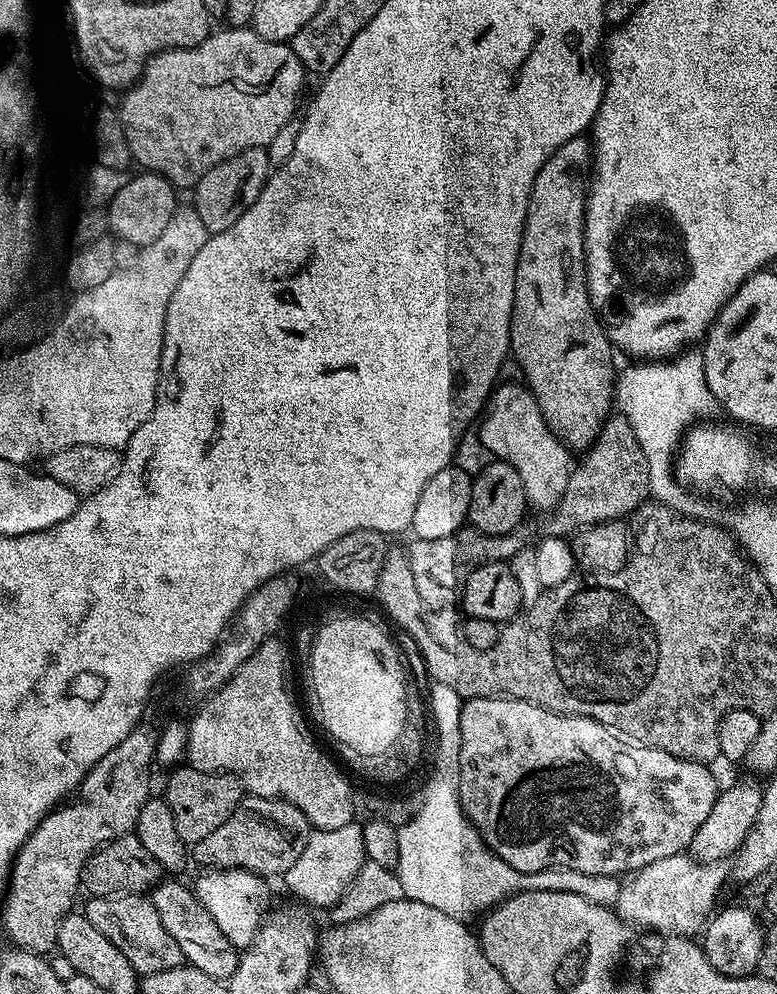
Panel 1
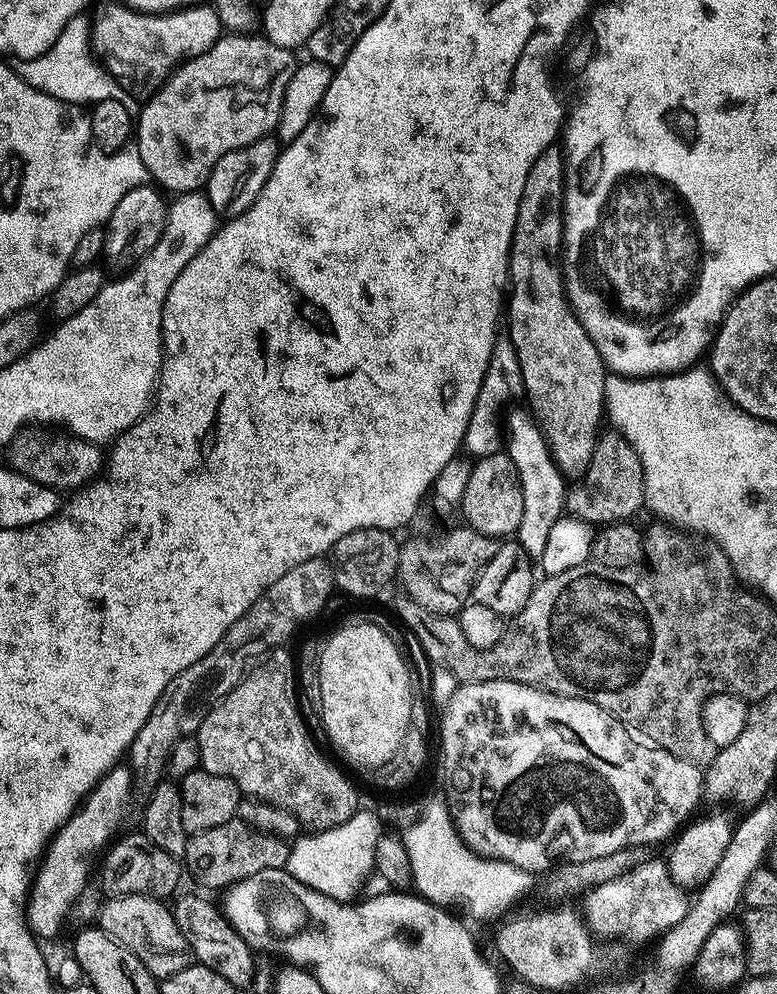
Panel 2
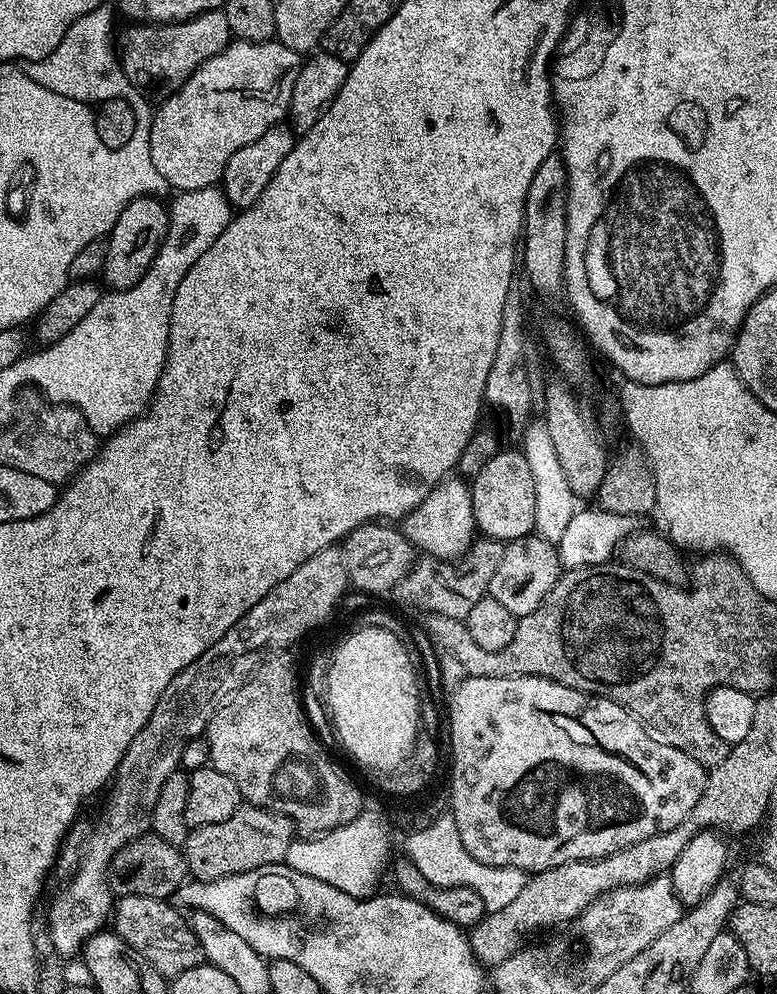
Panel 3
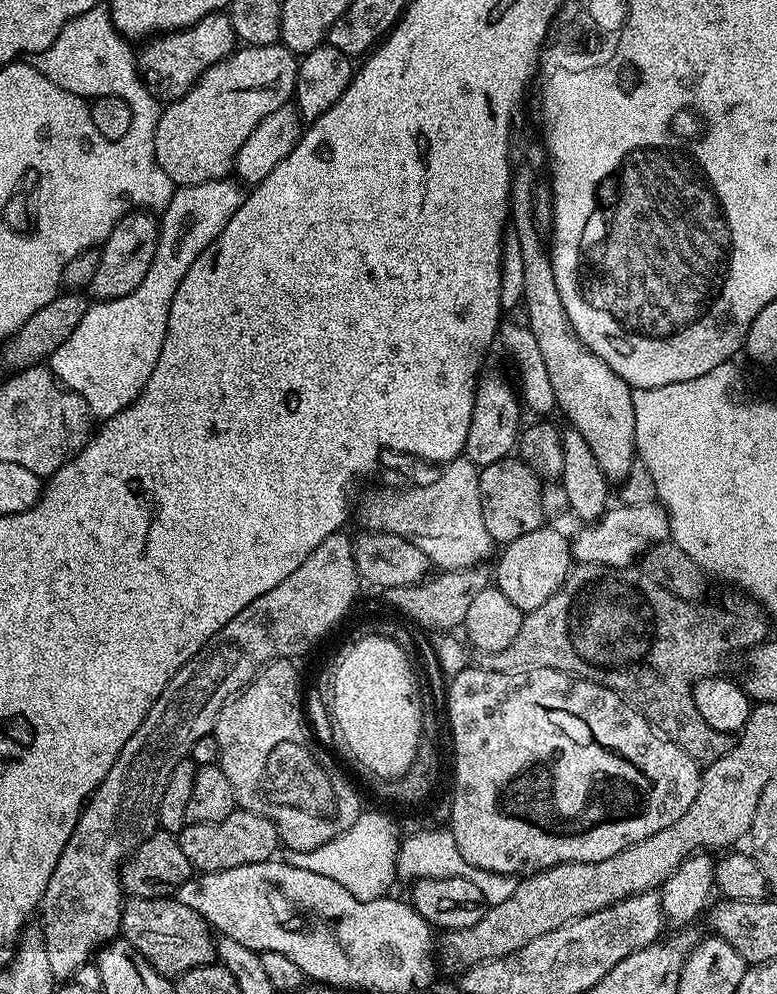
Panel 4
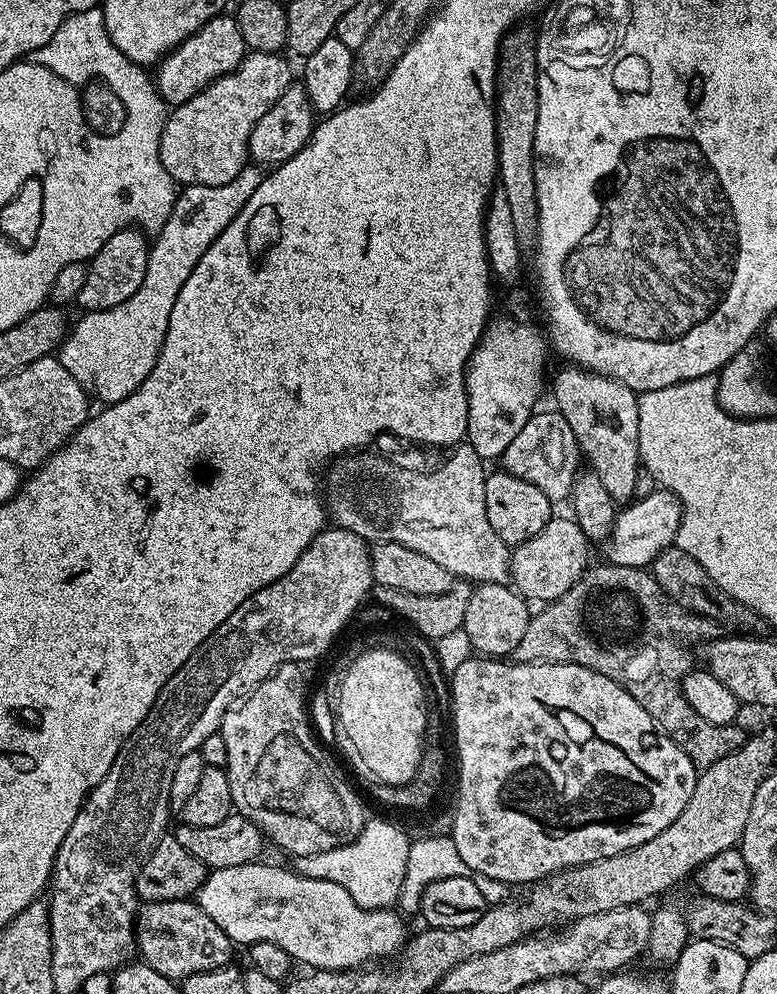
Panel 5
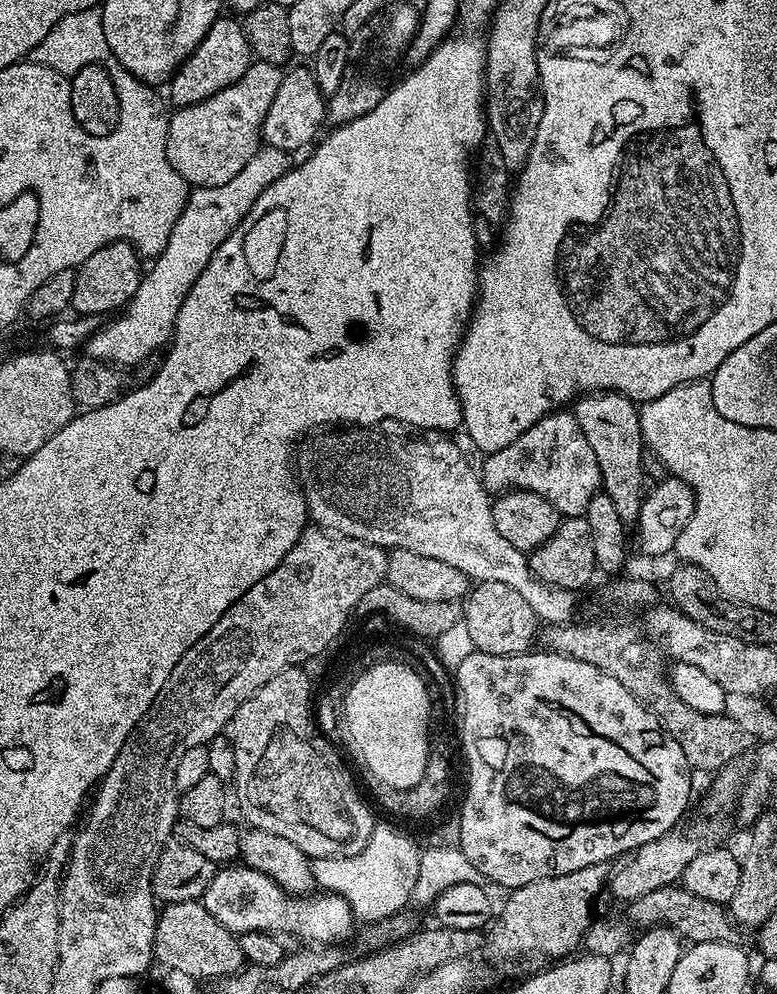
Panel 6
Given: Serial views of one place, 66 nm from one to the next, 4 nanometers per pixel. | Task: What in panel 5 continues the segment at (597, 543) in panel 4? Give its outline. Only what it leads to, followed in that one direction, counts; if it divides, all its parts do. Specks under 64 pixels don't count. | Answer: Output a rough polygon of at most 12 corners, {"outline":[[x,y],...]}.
{"outline":[[667,490],[616,513],[607,559],[647,569],[675,545],[683,513]]}

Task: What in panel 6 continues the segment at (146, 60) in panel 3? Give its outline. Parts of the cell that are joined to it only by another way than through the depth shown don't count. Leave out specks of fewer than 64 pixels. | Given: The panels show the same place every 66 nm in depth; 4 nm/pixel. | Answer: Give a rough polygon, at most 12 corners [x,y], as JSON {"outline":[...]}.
{"outline":[[228,14],[181,62],[166,91],[176,108],[238,82],[254,63]]}

